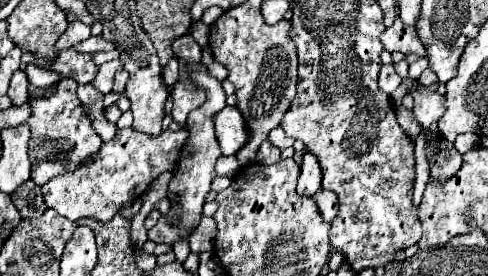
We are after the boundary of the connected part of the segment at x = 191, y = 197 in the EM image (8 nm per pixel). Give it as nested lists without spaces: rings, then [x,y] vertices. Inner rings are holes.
[[[184,35],[184,37],[178,37],[174,43],[172,43],[172,49],[174,49],[174,55],[182,61],[188,63],[188,73],[192,79],[196,79],[196,85],[202,85],[206,95],[208,95],[208,101],[200,107],[200,109],[194,109],[190,115],[188,115],[188,121],[186,121],[186,131],[188,131],[188,141],[182,149],[182,159],[178,161],[176,165],[176,171],[174,171],[174,177],[168,185],[168,201],[170,201],[170,213],[164,215],[158,225],[148,231],[148,239],[152,239],[154,243],[166,243],[166,245],[174,245],[176,241],[180,239],[188,239],[192,235],[192,231],[198,227],[200,219],[202,219],[202,205],[206,203],[206,195],[210,191],[210,185],[216,177],[214,173],[214,165],[216,165],[216,159],[222,155],[220,153],[220,145],[216,141],[216,135],[214,135],[214,127],[212,127],[212,117],[226,107],[226,93],[220,85],[218,79],[210,77],[206,67],[200,63],[200,55],[202,55],[202,49],[200,45],[194,41],[192,35]]]

